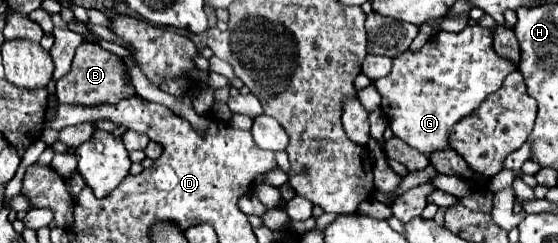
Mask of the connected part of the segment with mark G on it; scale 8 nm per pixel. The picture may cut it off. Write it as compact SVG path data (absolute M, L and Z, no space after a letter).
M468 25L460 33L440 31L418 53L402 53L394 59L390 75L374 81L374 87L382 95L380 109L394 135L428 155L450 147L452 127L472 115L490 93L500 89L512 71L514 65L496 57L490 29Z

